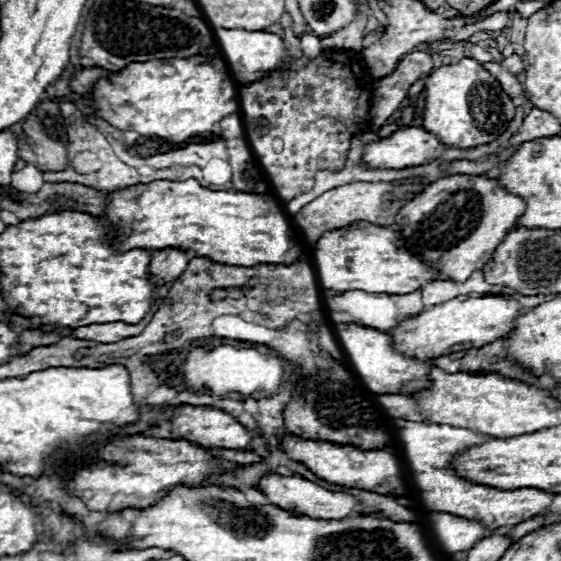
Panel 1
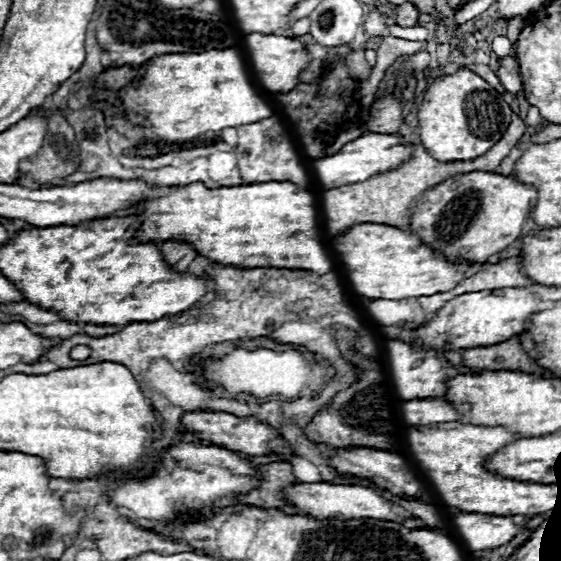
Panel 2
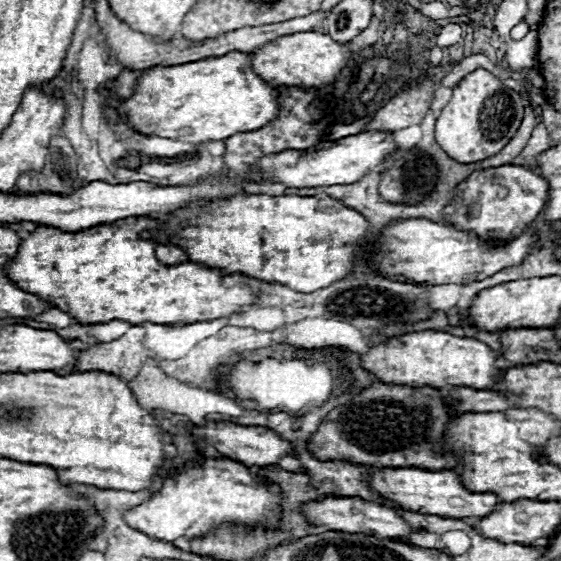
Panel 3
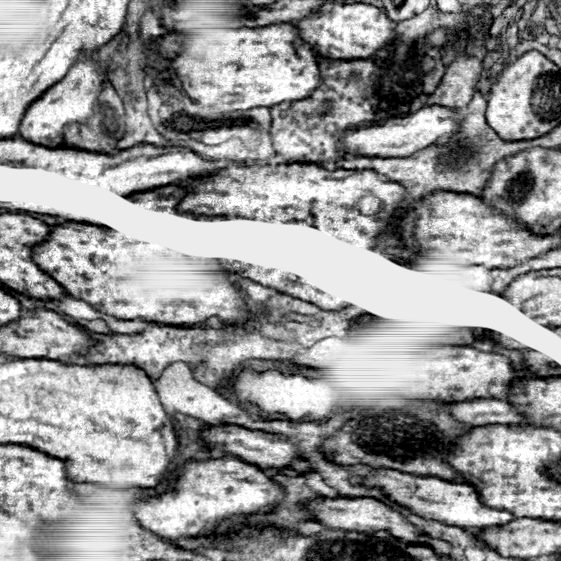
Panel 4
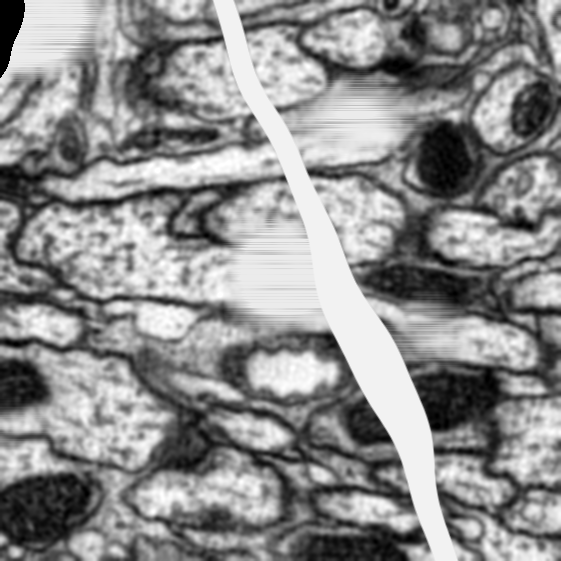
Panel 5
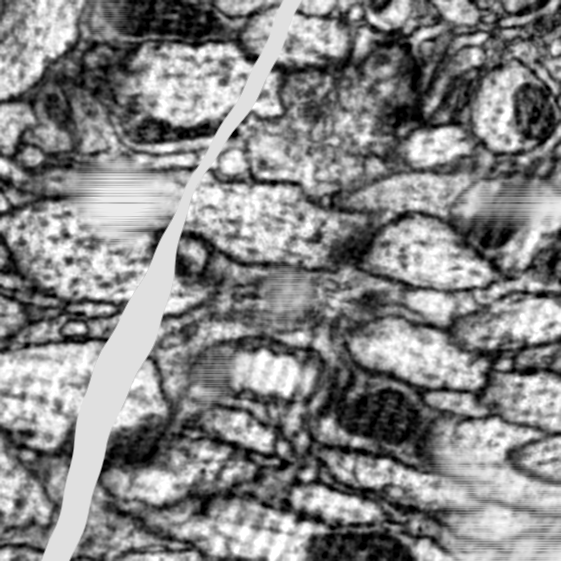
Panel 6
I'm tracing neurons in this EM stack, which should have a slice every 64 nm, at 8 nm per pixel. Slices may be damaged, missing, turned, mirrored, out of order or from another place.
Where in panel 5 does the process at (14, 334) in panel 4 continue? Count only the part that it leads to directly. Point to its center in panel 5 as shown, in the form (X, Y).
(17, 321)

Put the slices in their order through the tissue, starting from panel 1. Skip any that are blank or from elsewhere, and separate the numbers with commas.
1, 6, 2, 4, 3, 5

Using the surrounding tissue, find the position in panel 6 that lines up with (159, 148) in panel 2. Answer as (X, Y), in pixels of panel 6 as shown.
(164, 134)

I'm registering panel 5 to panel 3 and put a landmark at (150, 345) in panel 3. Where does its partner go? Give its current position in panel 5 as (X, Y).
(148, 323)

